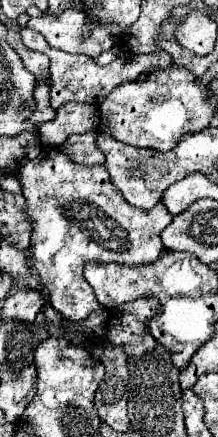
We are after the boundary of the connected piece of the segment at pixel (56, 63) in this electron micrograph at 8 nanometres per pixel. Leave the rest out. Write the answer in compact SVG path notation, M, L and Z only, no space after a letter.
M22 29L22 41L28 49L32 51L42 51L50 57L50 105L54 109L58 109L60 105L68 103L68 101L82 101L82 103L90 103L90 105L100 105L106 95L118 87L122 81L132 81L138 79L140 75L154 71L154 69L168 69L172 67L172 57L166 51L160 53L148 53L148 55L134 55L134 53L126 53L126 57L118 57L114 59L110 65L100 67L92 57L86 55L70 55L58 49L52 49L46 39L32 31L32 29Z

